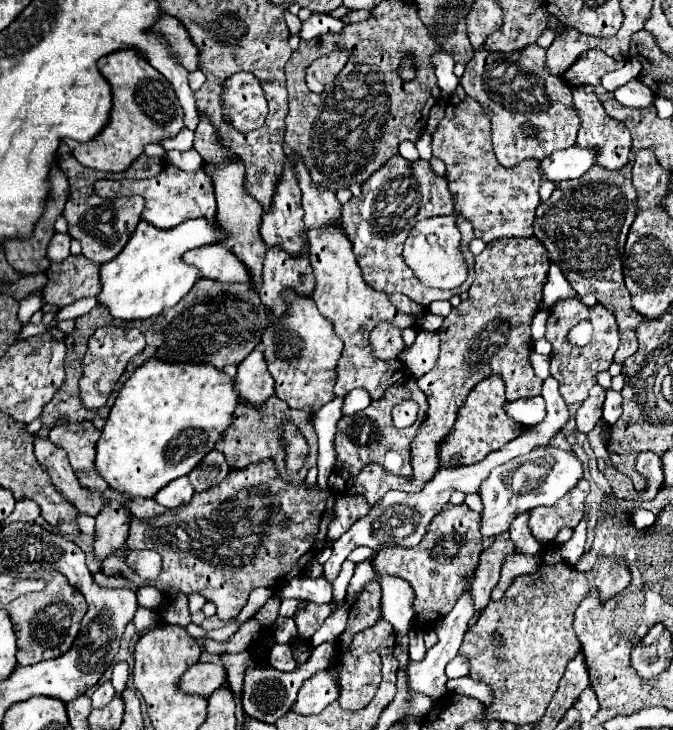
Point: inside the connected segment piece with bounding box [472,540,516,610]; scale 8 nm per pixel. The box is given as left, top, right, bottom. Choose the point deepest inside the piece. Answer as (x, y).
(491, 560)

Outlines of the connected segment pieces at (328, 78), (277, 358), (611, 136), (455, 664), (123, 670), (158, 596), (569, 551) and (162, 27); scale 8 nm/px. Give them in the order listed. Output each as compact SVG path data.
M346 50L342 52L332 52L332 54L324 55L308 66L308 72L306 72L306 82L308 82L308 88L316 94L320 94L324 90L324 86L328 82L332 82L338 72L346 66L350 54Z
M290 296L290 316L286 316L286 320L278 320L278 324L268 324L262 332L262 348L268 370L276 382L276 396L290 408L316 414L334 398L336 366L344 342L336 336L334 324L318 312L312 298L298 300L298 296Z
M574 88L572 94L574 94L574 106L578 108L578 114L582 118L580 132L578 132L578 142L576 144L582 146L582 148L586 148L586 146L598 146L598 148L602 148L602 156L598 156L598 164L602 164L602 166L606 166L610 170L622 168L628 162L628 154L632 150L630 132L622 126L622 122L610 118L604 112L602 102L598 100L598 96L594 94L592 88Z
M456 654L446 666L448 678L460 678L460 676L468 676L468 674L470 674L470 664L468 664L468 658L462 654Z
M118 662L114 666L114 674L112 674L112 686L116 690L116 696L120 696L124 692L126 680L128 680L128 664L126 662Z
M153 586L139 588L136 592L136 597L138 605L150 610L156 610L159 608L162 604L162 600L164 600L162 592Z
M584 516L582 522L574 528L574 536L560 548L560 554L562 554L562 560L570 566L576 564L576 560L584 554L584 544L586 544L586 522L588 518Z
M162 14L160 20L158 20L158 24L154 26L154 32L160 34L160 36L164 36L168 40L170 50L176 54L176 58L180 60L180 64L184 64L186 70L190 70L190 72L198 70L200 50L192 42L192 38L186 32L186 28L174 16Z

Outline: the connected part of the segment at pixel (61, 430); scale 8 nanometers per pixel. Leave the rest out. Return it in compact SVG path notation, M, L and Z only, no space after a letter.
M74 422L74 424L64 424L56 426L50 430L48 436L54 444L64 448L68 452L70 464L78 476L78 482L82 488L106 492L106 480L98 474L94 466L96 458L96 442L100 438L100 430L94 428L92 422Z

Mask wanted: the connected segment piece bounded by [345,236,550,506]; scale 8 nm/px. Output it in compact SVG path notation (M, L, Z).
M534 236L502 238L486 246L486 250L476 258L476 280L468 290L468 300L458 306L458 314L446 316L442 328L438 330L442 340L438 364L416 380L418 388L422 388L422 392L428 396L428 412L410 444L414 476L400 478L386 472L380 464L368 464L358 476L346 482L345 493L348 496L360 494L372 506L388 490L420 492L424 484L430 482L440 470L436 446L454 424L454 416L478 382L494 374L502 376L506 384L506 398L510 402L528 396L540 396L542 380L534 374L528 346L532 344L530 324L542 300L548 266L548 252Z

